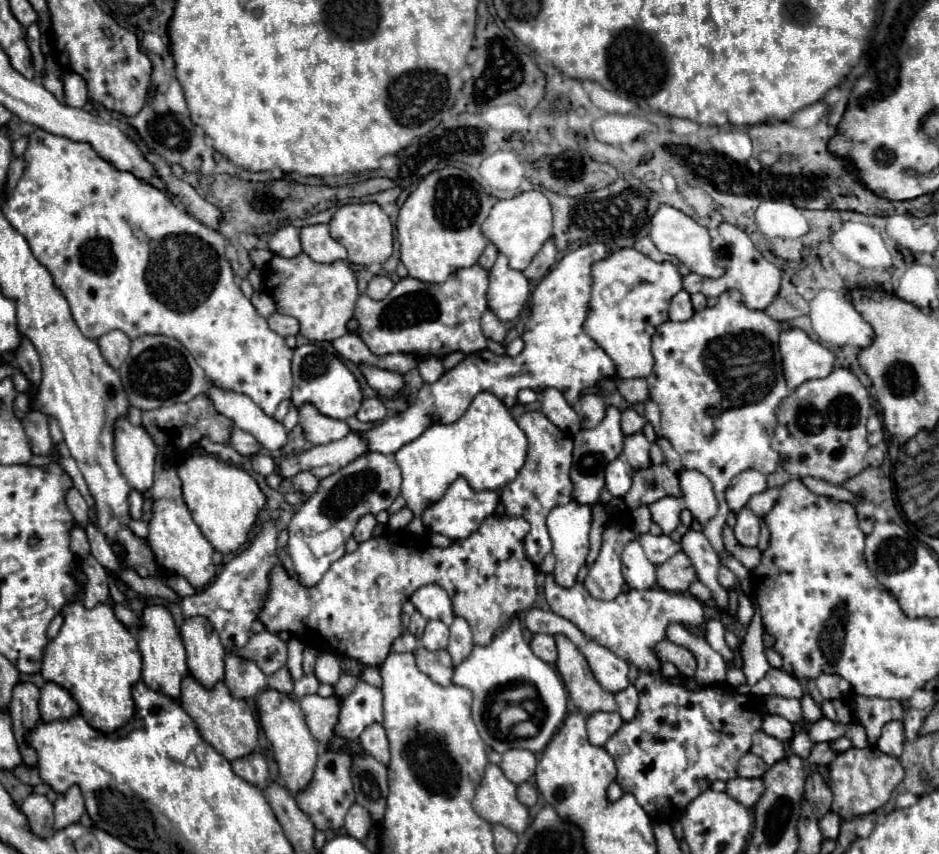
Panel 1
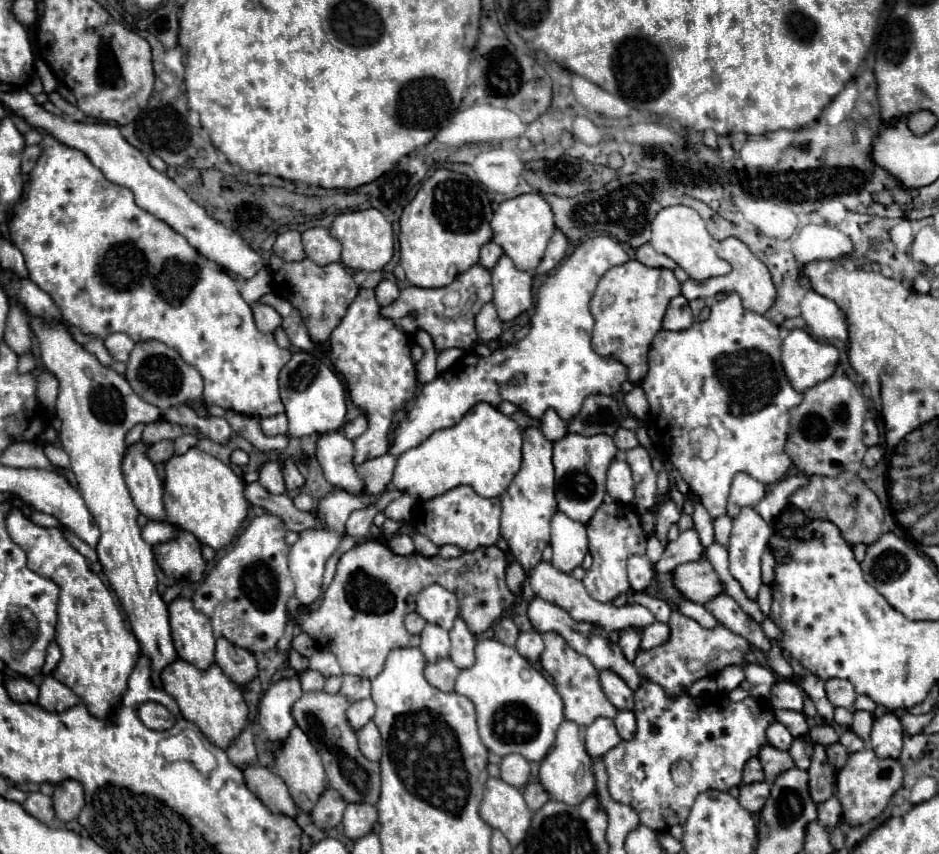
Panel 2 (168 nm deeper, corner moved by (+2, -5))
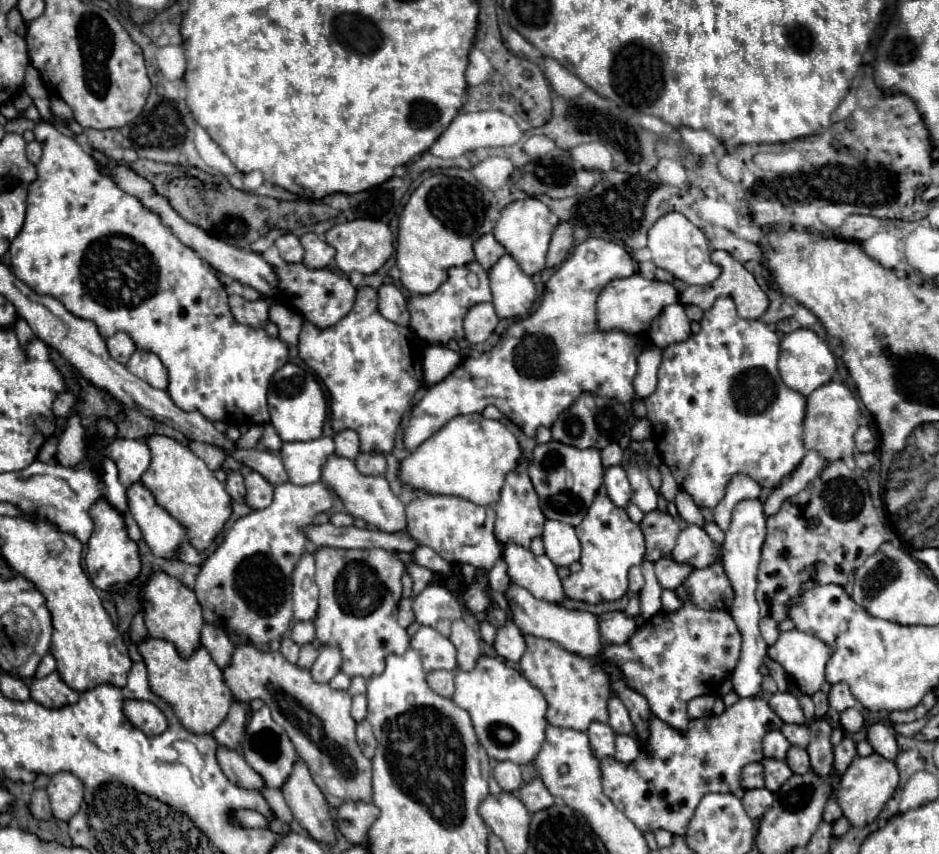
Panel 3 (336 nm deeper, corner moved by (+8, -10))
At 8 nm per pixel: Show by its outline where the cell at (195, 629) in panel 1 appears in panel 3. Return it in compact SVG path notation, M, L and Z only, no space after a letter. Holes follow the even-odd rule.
M159 572L159 574L153 574L153 578L147 582L143 590L143 600L145 600L145 626L149 630L149 636L175 644L179 656L189 658L201 646L199 642L201 626L205 626L195 592L183 586L179 580Z

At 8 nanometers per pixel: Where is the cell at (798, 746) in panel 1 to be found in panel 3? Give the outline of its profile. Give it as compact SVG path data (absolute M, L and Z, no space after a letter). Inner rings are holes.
M791 746L791 748L789 748L785 762L787 762L787 766L793 770L793 774L805 774L805 772L811 770L807 750L797 748L797 746Z

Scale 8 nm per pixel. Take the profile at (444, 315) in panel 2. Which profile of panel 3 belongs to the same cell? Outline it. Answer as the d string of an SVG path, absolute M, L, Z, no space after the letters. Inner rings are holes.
M473 260L461 268L449 270L449 280L437 292L409 298L407 306L411 312L411 328L429 344L445 346L449 340L463 338L463 318L467 310L479 302L489 302L489 300L491 292L489 292L487 272Z

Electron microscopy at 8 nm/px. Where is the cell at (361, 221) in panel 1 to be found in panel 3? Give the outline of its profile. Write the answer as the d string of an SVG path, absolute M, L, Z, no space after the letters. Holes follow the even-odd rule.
M359 218L359 220L335 224L325 234L325 242L337 250L335 262L337 262L337 268L345 274L349 274L349 272L375 274L393 254L393 236L391 236L389 226L379 220L369 220L369 218Z

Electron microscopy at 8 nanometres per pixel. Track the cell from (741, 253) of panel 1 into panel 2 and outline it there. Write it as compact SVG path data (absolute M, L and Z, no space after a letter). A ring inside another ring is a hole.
M729 237L729 239L723 239L721 245L719 245L719 251L717 251L719 257L723 257L725 261L731 263L731 273L723 275L723 277L715 277L715 279L707 279L703 283L697 283L693 279L687 279L683 283L683 297L687 297L689 301L691 299L707 299L707 297L715 297L717 293L739 293L741 299L743 299L743 307L749 309L749 311L755 311L755 313L765 313L773 301L775 301L775 285L771 281L771 273L769 269L747 249L747 245L735 237Z

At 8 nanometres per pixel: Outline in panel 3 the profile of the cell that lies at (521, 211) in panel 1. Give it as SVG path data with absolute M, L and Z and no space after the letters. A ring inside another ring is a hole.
M525 198L525 200L515 200L515 202L507 204L501 210L501 216L495 224L493 236L497 238L497 242L501 242L505 246L505 250L513 256L513 260L529 276L533 276L545 268L545 254L547 254L547 246L551 240L551 232L555 228L549 222L549 216L551 216L551 212L541 200Z

